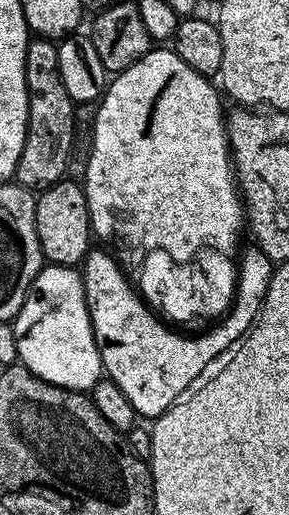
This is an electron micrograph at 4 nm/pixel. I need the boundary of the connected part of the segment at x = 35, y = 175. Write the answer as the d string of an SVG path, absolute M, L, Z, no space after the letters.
M34 38L29 44L25 72L29 85L29 133L17 162L16 182L30 189L54 187L66 178L73 142L77 139L77 111L60 75L58 44L51 39Z

